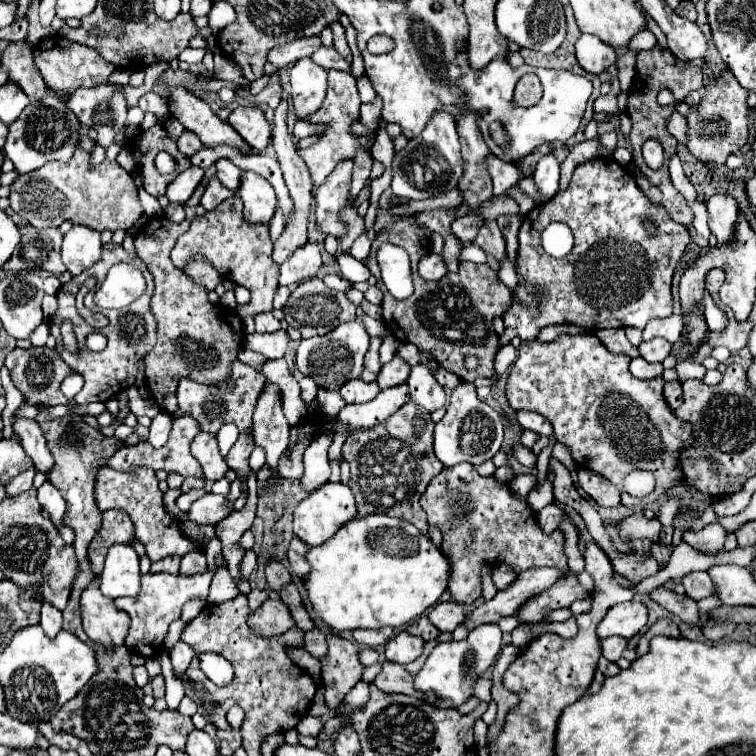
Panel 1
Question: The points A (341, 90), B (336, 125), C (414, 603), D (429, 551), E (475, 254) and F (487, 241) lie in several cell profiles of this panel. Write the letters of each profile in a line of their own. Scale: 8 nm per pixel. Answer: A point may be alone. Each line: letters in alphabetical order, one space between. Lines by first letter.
A B
C D
E
F

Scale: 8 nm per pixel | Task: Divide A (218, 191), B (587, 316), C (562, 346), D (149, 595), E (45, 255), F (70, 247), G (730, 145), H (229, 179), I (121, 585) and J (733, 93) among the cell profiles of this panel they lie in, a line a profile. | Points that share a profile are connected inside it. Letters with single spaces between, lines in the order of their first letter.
A
B
C
D
E
F
G J
H
I

